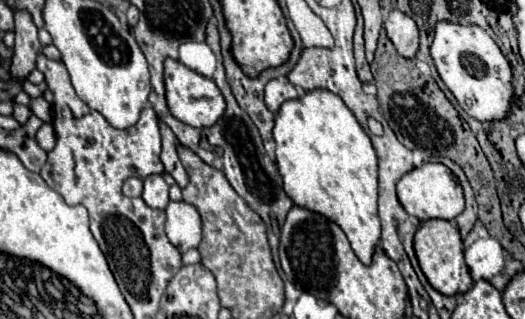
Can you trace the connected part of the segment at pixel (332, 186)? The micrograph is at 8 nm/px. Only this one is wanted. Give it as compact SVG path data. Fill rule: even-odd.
M308 90L302 92L294 100L286 100L274 116L274 130L276 142L276 166L284 182L284 192L294 200L296 206L308 208L318 212L332 222L336 222L344 234L348 236L354 254L360 262L370 264L372 254L380 244L380 220L378 220L378 158L372 148L368 134L358 124L352 110L344 104L344 100L330 90Z

